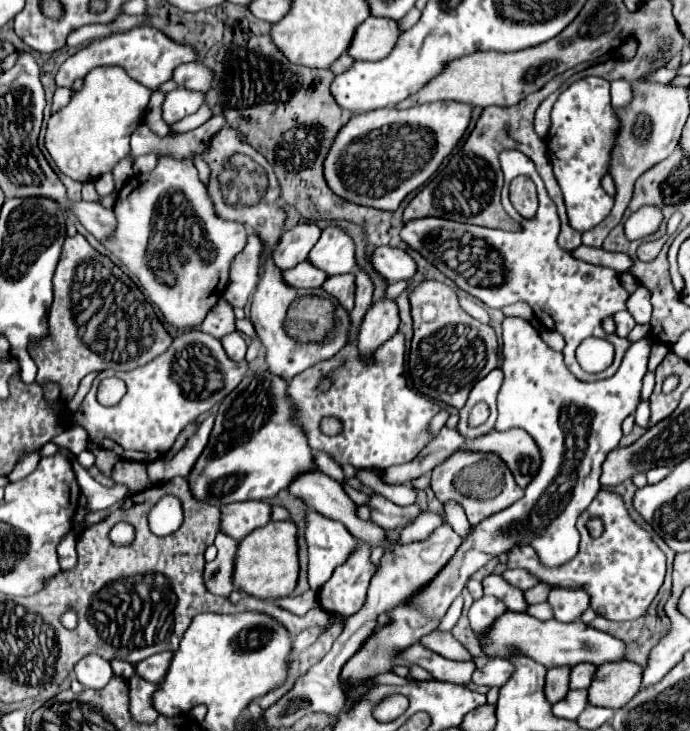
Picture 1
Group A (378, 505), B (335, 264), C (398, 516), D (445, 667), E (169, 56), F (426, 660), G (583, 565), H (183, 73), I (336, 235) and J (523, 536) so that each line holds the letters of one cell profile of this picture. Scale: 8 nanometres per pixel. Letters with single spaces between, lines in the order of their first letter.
A C
B I
D F
E
G
H
J

